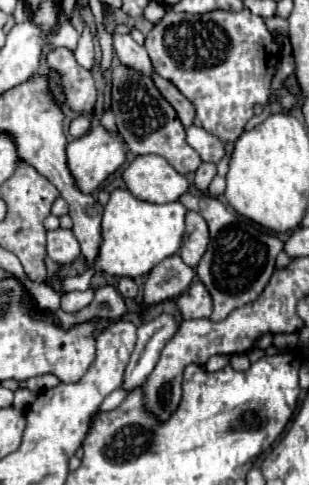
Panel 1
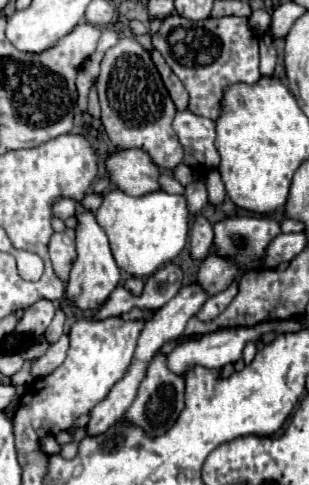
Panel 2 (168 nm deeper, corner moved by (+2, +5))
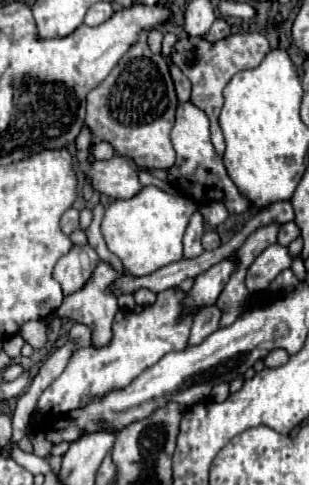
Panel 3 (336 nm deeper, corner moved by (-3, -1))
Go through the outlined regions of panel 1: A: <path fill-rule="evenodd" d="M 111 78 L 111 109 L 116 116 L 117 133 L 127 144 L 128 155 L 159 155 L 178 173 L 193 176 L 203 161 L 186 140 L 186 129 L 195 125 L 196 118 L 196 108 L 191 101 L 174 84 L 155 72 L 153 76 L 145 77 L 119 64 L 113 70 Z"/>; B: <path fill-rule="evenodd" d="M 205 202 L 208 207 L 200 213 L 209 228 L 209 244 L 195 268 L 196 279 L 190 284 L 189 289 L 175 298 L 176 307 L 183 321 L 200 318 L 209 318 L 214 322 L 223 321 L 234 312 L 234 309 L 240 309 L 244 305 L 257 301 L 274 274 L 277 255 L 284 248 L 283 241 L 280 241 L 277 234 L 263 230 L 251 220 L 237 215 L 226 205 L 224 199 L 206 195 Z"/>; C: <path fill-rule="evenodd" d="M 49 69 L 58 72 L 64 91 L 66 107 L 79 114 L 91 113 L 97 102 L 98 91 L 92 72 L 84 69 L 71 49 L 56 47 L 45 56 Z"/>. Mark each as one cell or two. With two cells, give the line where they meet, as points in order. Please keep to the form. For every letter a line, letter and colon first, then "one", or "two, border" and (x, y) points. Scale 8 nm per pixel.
A: two, border (151, 77), (153, 85), (174, 109), (177, 119), (185, 129)
B: two, border (196, 278), (206, 289), (211, 301), (212, 309), (209, 318)
C: one

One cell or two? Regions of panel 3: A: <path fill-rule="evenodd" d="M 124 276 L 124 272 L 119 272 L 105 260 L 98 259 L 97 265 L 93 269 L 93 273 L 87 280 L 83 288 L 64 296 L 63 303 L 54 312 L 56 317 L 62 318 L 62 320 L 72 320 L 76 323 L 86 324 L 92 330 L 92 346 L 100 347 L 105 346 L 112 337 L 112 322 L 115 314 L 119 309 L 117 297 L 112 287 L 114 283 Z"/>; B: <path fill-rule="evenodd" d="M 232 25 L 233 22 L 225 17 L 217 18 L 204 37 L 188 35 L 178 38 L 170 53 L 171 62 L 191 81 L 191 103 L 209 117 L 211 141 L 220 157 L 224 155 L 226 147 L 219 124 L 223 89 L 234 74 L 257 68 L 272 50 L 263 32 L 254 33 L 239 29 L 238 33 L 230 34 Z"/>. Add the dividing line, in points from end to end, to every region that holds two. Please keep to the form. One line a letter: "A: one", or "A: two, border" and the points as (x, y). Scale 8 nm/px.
A: one
B: two, border (230, 35), (215, 41), (210, 41), (204, 37)

